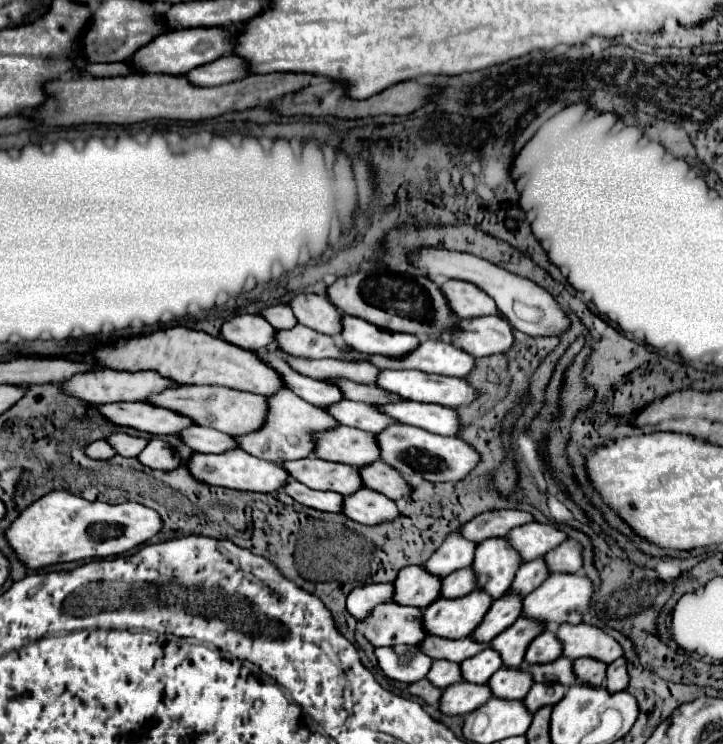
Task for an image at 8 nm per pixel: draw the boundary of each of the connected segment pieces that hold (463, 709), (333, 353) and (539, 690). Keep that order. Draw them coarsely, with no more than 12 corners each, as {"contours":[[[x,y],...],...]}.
{"contours":[[[451,684],[439,708],[445,714],[469,714],[483,706],[487,684]],[[301,324],[277,332],[275,346],[293,356],[347,356],[331,336]],[[533,684],[523,698],[535,712],[565,696],[563,684]]]}

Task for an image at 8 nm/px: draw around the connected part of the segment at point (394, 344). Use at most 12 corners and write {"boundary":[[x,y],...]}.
{"boundary":[[343,316],[343,340],[367,356],[407,356],[419,338]]}

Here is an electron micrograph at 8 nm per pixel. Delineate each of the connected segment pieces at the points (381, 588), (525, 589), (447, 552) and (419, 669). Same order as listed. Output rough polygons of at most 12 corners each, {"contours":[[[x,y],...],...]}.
{"contours":[[[391,584],[359,586],[347,610],[361,622],[371,608],[391,602]],[[545,556],[519,568],[509,592],[527,596],[549,576]],[[459,530],[427,560],[431,574],[447,576],[471,566],[477,544]],[[419,646],[375,650],[379,668],[393,680],[413,684],[433,660]]]}

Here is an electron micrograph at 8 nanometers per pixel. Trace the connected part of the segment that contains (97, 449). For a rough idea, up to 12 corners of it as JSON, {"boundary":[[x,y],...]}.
{"boundary":[[95,440],[87,448],[87,456],[107,460],[115,456],[107,440]]}

